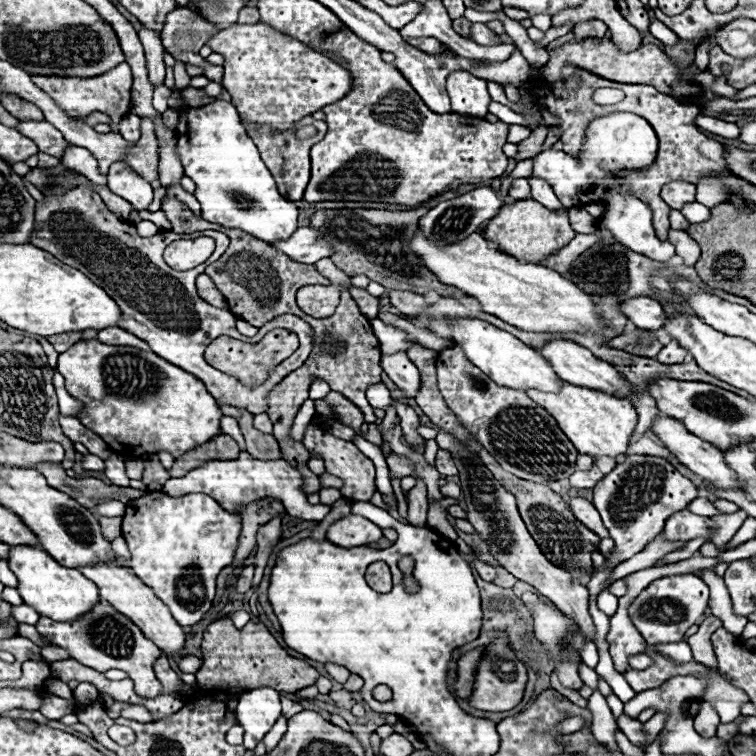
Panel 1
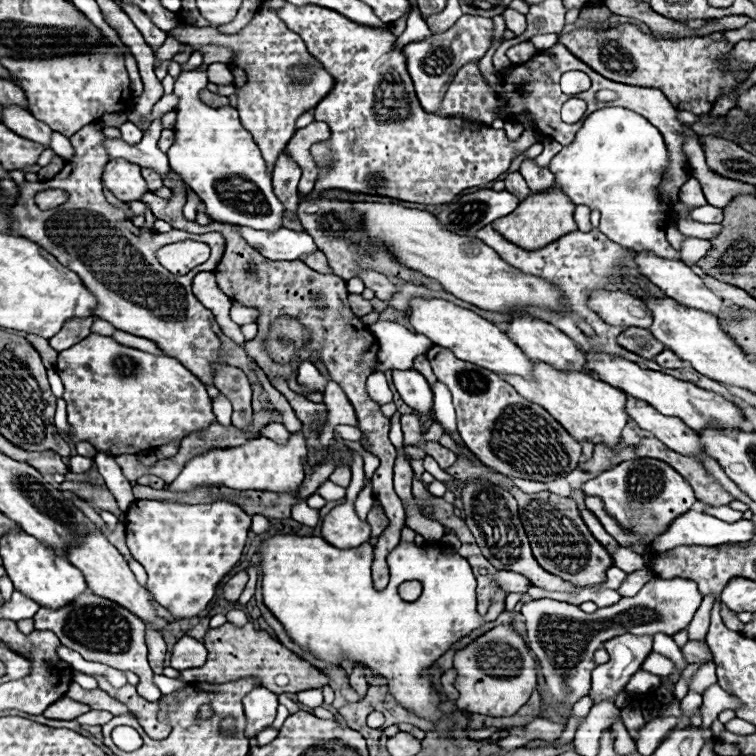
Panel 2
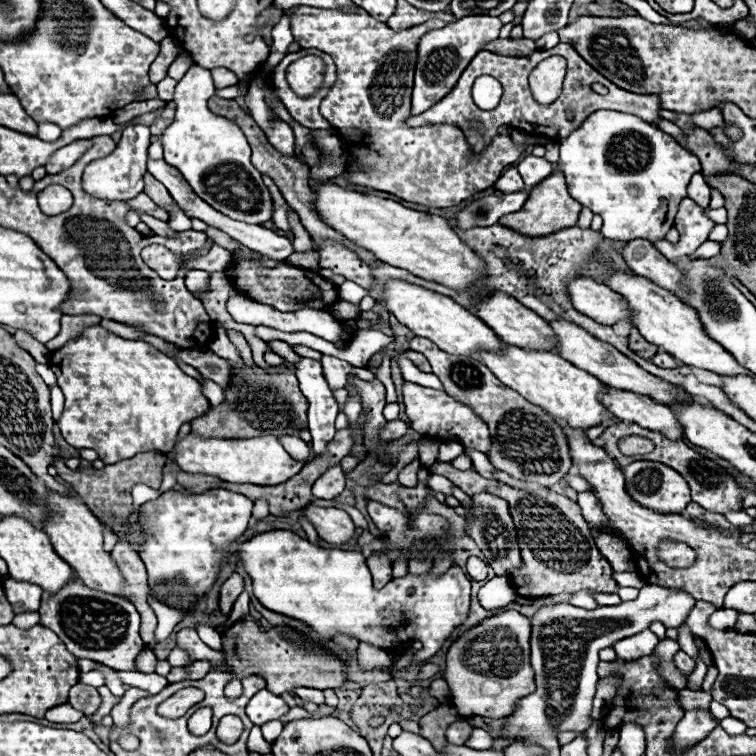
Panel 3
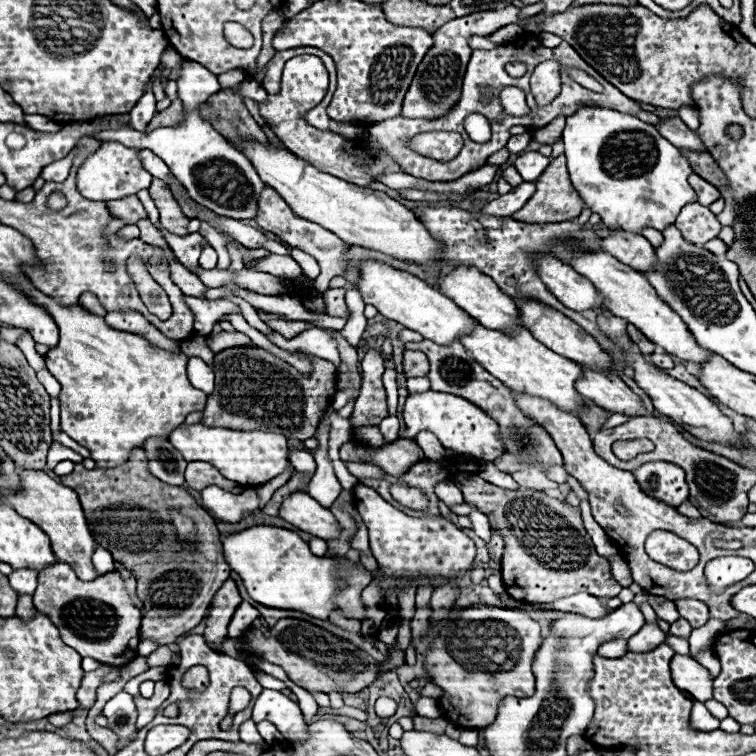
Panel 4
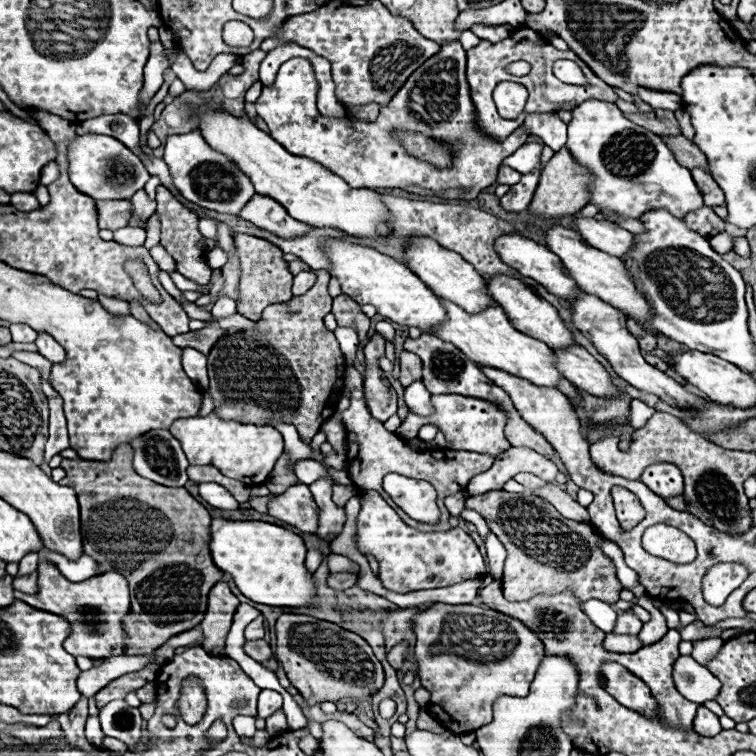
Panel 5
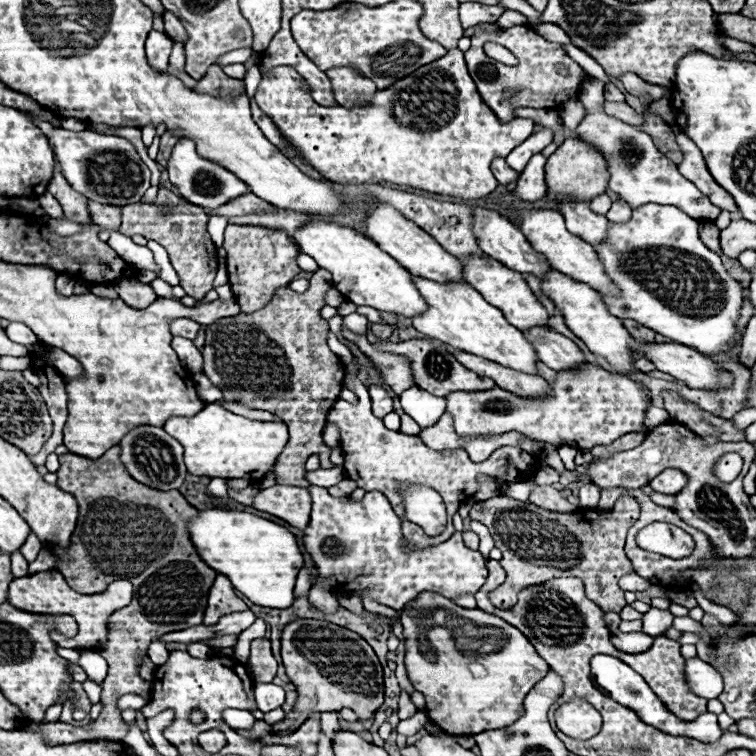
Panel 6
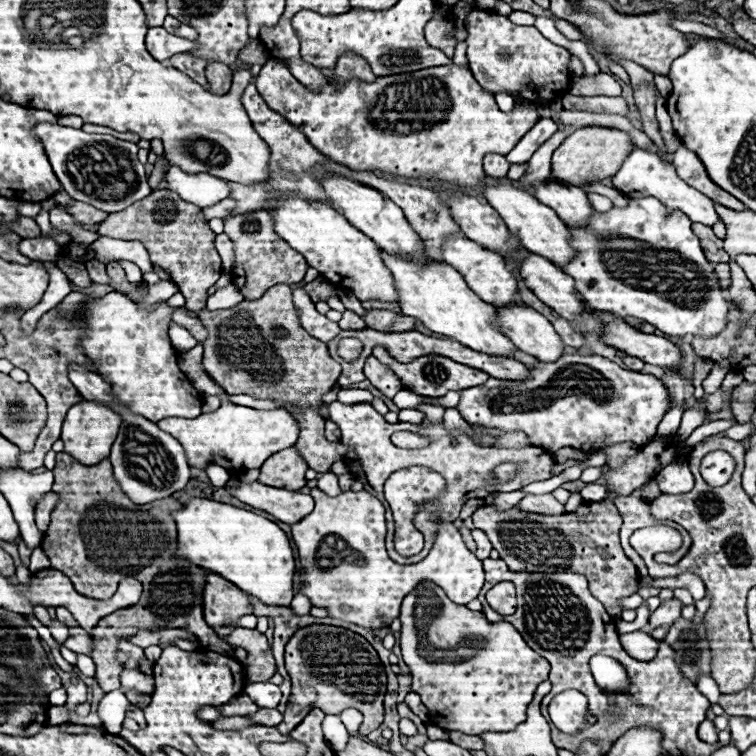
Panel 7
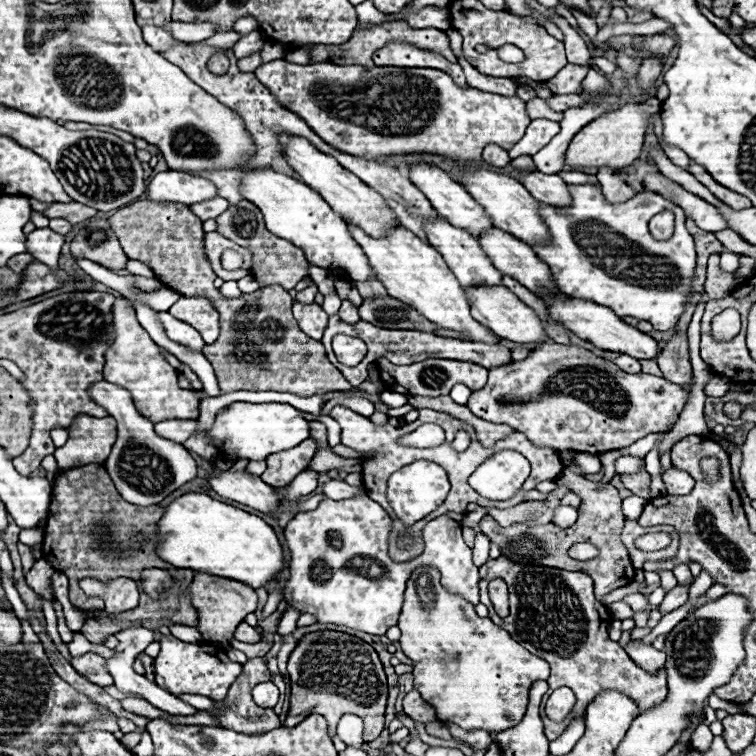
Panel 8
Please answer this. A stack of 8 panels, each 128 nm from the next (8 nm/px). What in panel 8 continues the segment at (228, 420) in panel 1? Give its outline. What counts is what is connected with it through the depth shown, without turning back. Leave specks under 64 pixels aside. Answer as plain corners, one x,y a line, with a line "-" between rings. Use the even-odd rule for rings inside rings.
156,312
158,314
158,320
162,322
164,330
166,330
166,336
178,344
182,344
184,348
188,350
194,350
194,352
202,352
204,348
204,340
200,338
200,334
188,326
186,322
180,322
176,320
172,314
168,312

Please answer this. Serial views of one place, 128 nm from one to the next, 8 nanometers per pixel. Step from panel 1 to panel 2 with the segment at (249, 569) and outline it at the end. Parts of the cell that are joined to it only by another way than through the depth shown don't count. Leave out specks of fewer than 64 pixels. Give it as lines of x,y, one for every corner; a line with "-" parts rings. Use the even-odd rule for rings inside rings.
244,570
238,572
238,574
234,574
234,576
226,582
226,586
224,586
224,598
226,598
228,602
236,602
238,596
242,594
246,582
248,582
248,574
246,574

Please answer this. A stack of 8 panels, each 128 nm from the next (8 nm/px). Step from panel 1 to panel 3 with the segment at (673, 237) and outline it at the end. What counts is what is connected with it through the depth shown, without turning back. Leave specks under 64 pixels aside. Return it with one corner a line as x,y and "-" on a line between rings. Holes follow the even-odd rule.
708,240
708,242
700,244
698,250
696,250
692,256
694,256
694,258
712,258
712,256
716,256
718,252
720,252
720,244

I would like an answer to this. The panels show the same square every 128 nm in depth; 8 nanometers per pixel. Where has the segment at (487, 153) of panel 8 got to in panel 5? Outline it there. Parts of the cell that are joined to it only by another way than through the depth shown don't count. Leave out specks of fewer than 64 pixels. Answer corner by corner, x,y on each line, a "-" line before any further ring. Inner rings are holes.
500,166
500,170
498,170
498,184
512,186
512,184
520,182
520,176
522,176
520,172
516,172
516,170
508,168
508,166

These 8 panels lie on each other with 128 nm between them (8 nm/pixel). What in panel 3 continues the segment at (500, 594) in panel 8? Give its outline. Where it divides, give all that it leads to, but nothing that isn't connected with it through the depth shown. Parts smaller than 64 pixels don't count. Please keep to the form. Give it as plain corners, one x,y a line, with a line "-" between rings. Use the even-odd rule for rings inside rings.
435,462
429,470
431,473
445,476
468,496
480,494
480,490
488,490
490,494
496,494
508,502
518,532
522,556
522,566
516,572
510,572
508,576
512,586
516,588
516,594
524,598
542,598
578,590
594,590
604,594
618,592
618,584
612,578
612,568
608,560
598,552
594,538
590,536
588,524
582,518
580,506
574,500
546,488
536,492
514,490
502,482
482,478
473,468
458,470
450,462

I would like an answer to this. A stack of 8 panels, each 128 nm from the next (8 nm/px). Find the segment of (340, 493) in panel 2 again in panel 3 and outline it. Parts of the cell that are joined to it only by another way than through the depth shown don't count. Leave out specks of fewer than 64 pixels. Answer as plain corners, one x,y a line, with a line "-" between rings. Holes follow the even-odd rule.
338,464
328,468
312,486
314,498
322,498
322,500
328,500
342,490
344,490
344,472

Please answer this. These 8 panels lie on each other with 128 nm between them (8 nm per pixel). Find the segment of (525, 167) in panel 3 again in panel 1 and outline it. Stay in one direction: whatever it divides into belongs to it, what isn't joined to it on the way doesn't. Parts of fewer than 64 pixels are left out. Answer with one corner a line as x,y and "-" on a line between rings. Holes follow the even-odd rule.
528,176
528,182
532,186
532,198
534,200
538,200
540,204
544,204
550,210
560,210
562,208
560,200
554,196
554,190
548,182
544,182
540,178
532,178
532,176

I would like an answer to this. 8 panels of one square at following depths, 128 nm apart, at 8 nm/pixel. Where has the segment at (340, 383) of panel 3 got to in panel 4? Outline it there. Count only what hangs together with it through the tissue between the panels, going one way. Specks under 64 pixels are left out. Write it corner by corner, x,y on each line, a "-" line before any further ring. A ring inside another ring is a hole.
308,328
308,330
300,332
298,336
294,336
292,340
286,340
278,332
270,332
268,340
284,350
302,350
302,352
310,352
314,356
326,358
326,360
336,364
336,370
340,374
338,346
336,346
336,340
332,336
332,330
328,330
328,328

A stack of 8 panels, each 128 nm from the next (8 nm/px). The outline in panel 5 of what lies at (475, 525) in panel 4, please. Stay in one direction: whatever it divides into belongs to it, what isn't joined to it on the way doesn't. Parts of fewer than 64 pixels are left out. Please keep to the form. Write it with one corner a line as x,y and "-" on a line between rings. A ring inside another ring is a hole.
488,534
486,538
486,556
488,556
488,564
490,564
490,576
494,580
500,580
502,578
502,564
506,560
506,550
504,546
496,540
494,534

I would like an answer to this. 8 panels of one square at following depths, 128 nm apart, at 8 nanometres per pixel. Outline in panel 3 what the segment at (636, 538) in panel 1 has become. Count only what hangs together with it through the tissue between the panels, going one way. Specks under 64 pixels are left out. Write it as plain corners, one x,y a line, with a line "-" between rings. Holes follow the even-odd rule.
638,460
638,462
632,462
630,466
622,468
622,472
626,476
626,490
630,492
630,496
638,504
642,504
650,510
664,512
664,514
682,512
690,502
690,488
688,488
686,480
682,478
682,474
678,474
676,470
672,470
670,466
666,466
662,462
-
566,474
566,476
564,476
564,480
566,480
566,484
568,484
568,486
572,486
576,492
586,492
586,490
590,490
590,484
588,484
582,476

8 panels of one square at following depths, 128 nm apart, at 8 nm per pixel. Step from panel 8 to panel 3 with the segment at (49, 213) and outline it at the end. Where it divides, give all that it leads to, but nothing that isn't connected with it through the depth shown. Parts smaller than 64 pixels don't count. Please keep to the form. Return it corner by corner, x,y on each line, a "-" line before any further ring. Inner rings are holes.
144,192
138,194
132,200
128,200
128,206
138,212
138,214
148,214
148,216
154,216
158,220
168,220
168,214
162,210
162,208
157,208
156,204
148,197

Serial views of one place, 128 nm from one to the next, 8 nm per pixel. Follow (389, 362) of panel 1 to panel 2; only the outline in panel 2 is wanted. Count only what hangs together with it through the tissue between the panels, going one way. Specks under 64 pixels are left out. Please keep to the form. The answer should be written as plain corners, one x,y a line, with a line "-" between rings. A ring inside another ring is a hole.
394,370
394,384
402,400
418,414
432,418
432,390
416,370

